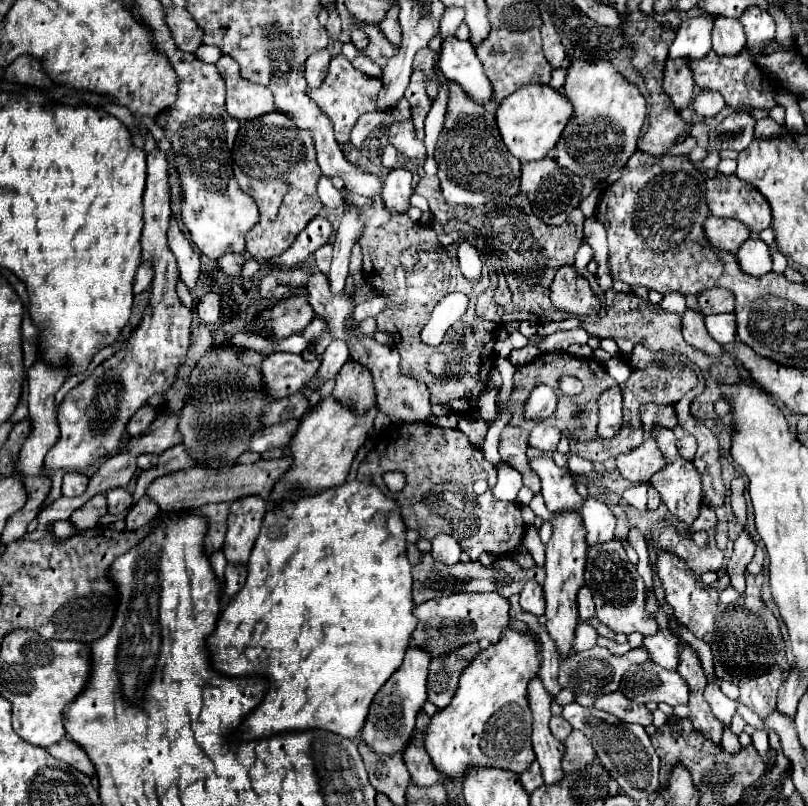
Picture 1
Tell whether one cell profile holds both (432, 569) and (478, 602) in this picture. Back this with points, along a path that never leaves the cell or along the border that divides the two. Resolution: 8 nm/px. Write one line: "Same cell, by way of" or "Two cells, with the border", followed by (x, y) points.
Two cells, with the border (414, 606), (430, 602), (430, 600), (436, 598), (454, 595), (455, 593), (496, 592), (496, 594), (508, 598)

